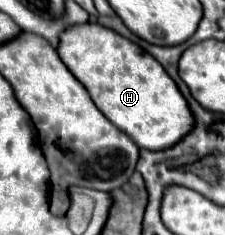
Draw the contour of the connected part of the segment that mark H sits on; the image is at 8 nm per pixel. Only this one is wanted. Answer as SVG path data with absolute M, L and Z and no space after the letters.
M97 22L75 24L59 36L57 54L69 72L85 86L95 106L121 132L147 150L165 150L191 132L195 120L175 82L161 64L135 42Z

